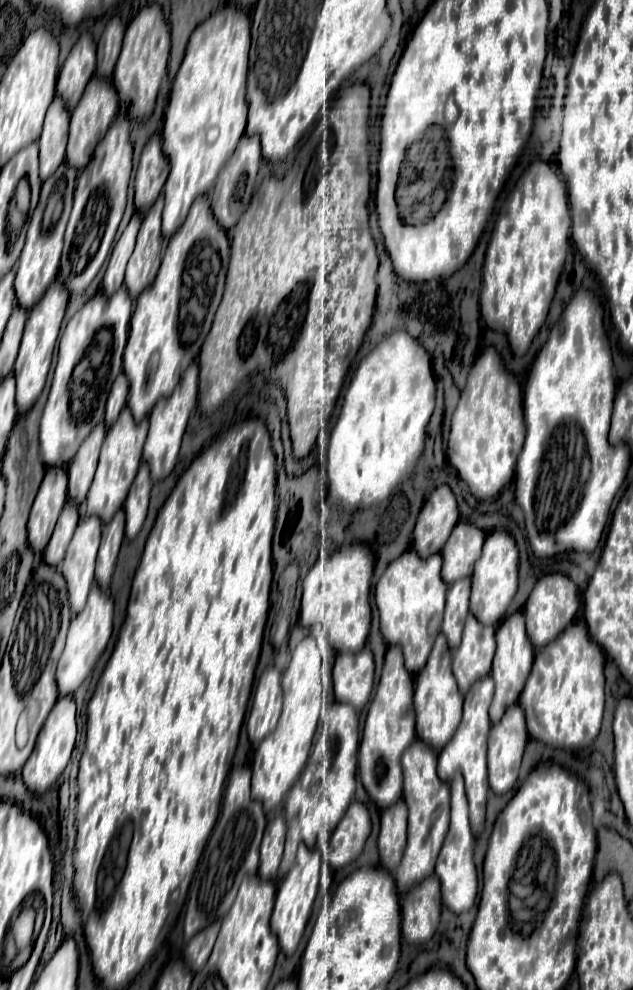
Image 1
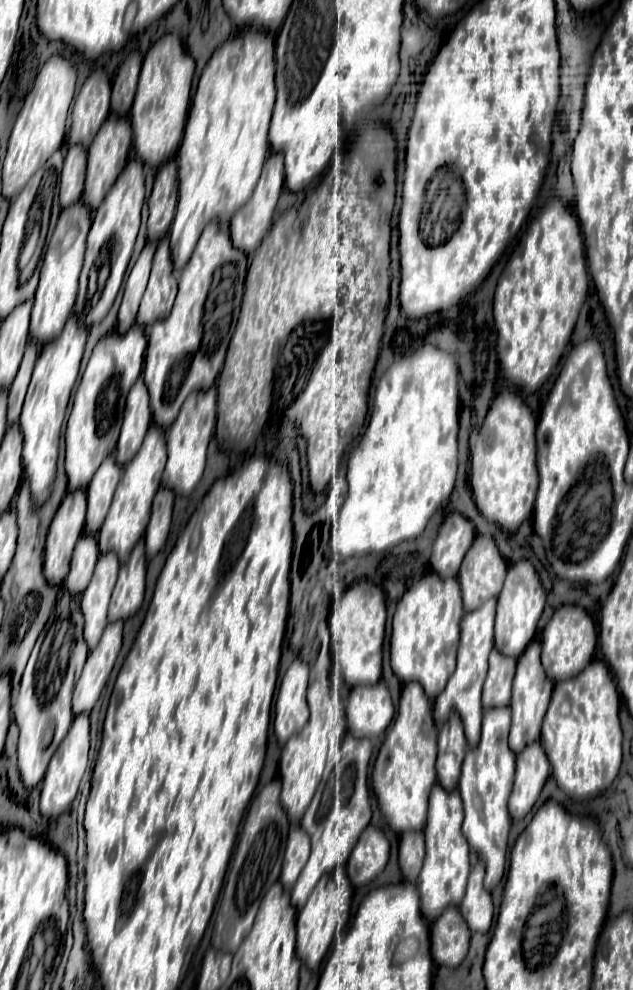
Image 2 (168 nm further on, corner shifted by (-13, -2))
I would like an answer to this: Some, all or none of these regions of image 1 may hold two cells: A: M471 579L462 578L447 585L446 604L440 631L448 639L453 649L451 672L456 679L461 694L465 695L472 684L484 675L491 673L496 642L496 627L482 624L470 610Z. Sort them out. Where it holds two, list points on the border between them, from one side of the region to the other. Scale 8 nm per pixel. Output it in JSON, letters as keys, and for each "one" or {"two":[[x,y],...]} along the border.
{"A":{"two":[[470,613],[464,619],[459,643],[453,649]]}}

